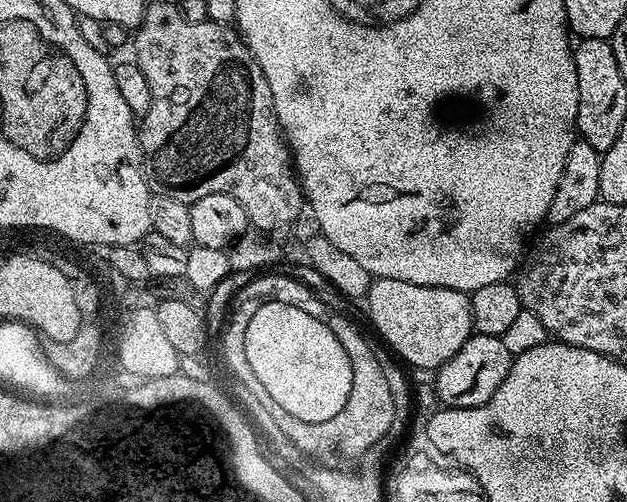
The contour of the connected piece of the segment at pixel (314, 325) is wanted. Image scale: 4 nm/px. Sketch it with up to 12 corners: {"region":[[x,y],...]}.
{"region":[[264,302],[247,361],[303,422],[347,403],[351,363],[321,319]]}

